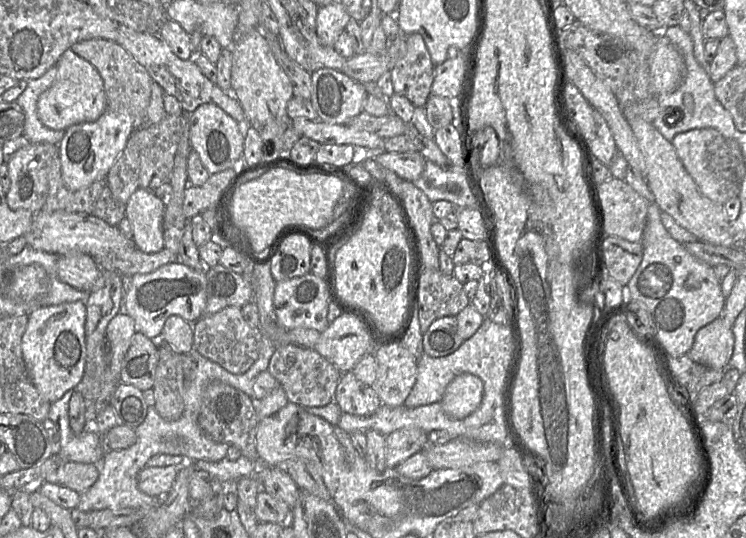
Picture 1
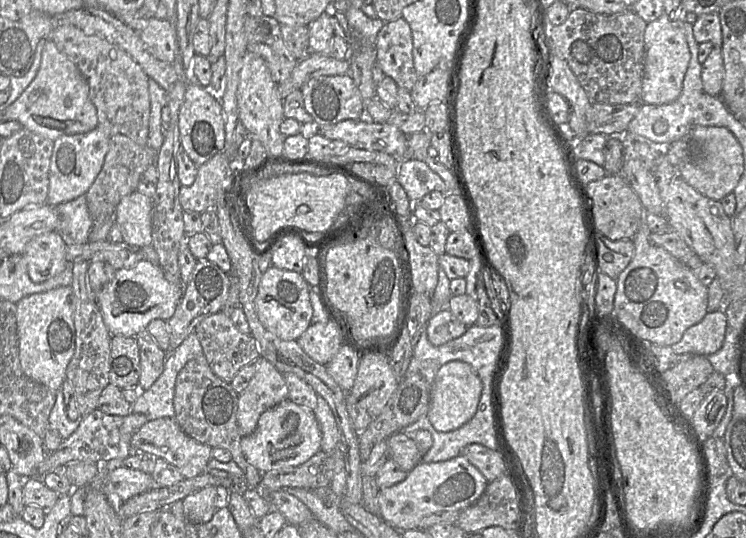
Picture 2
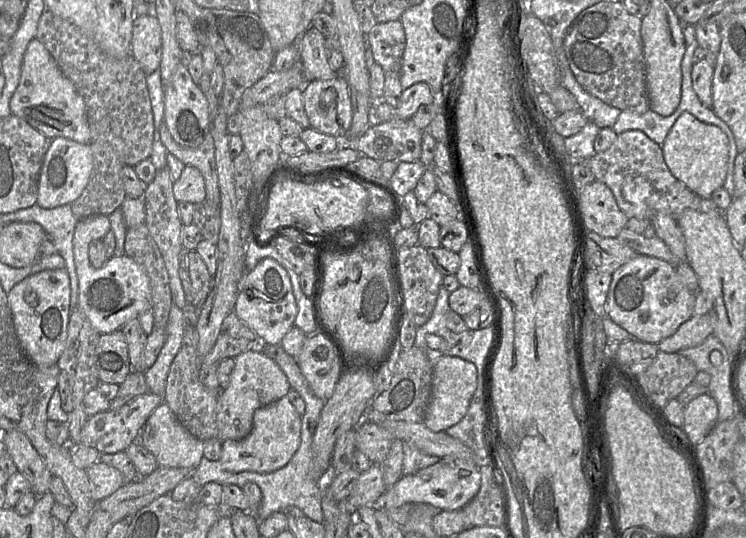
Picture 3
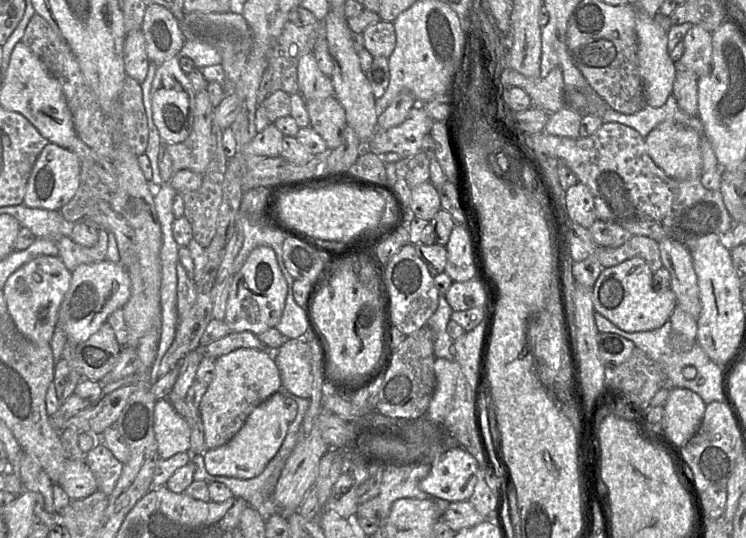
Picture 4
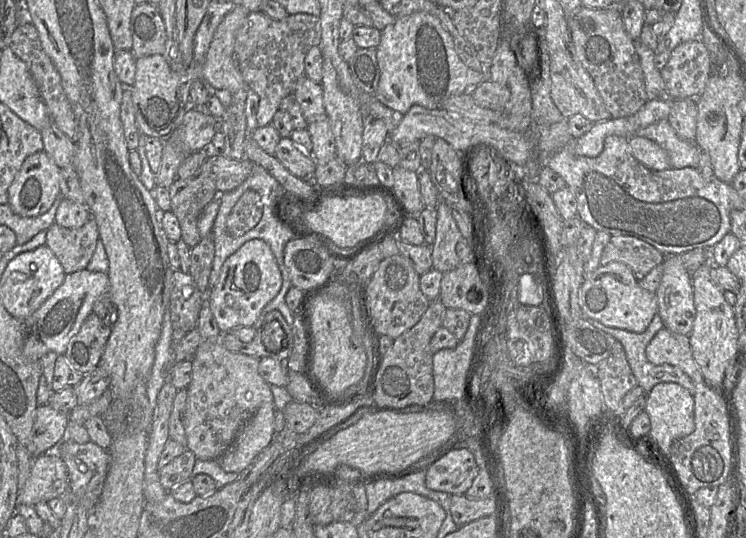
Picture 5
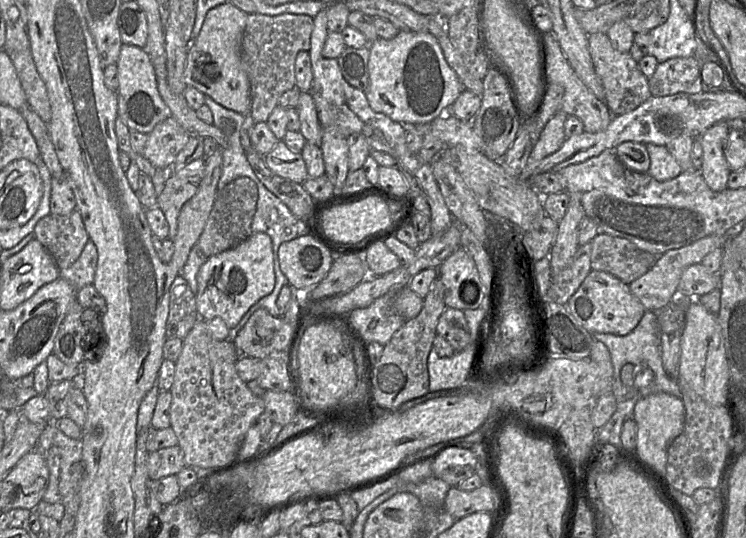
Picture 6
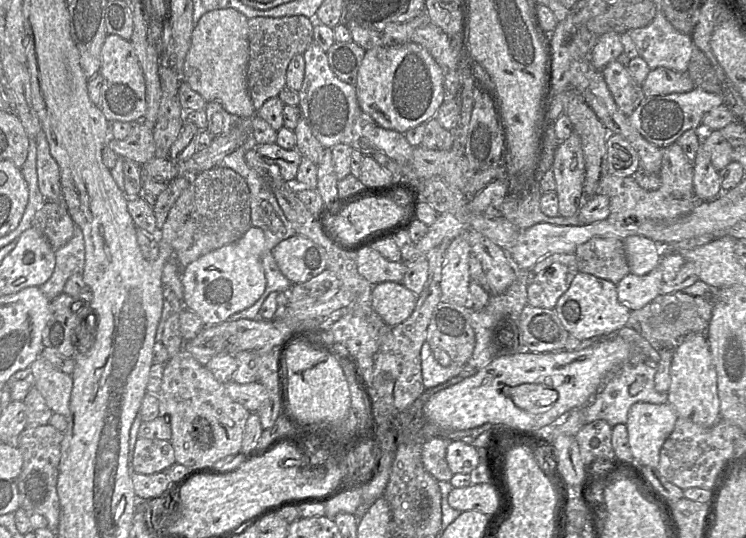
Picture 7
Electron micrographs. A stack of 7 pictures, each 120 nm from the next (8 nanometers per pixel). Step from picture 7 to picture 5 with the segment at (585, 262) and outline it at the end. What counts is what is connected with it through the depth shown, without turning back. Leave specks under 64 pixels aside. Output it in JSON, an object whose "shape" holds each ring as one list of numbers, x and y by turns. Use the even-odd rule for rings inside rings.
{"shape":[[612,236,604,248,600,264,621,262,640,280,663,263,665,256,654,246,633,236]]}

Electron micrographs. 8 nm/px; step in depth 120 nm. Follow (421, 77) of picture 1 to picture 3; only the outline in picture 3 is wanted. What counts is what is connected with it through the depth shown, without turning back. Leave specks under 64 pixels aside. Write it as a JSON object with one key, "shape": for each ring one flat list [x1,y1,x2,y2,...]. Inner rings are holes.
{"shape":[[400,19,377,23,366,35,375,62,384,71,400,71,406,36]]}

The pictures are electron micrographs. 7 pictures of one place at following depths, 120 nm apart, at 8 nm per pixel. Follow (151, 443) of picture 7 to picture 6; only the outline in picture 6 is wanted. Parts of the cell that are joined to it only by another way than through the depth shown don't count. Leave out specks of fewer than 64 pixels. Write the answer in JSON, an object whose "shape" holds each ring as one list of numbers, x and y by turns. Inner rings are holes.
{"shape":[[179,446,149,452,146,466,148,476,153,480,169,475,177,475,186,467,183,451]]}

